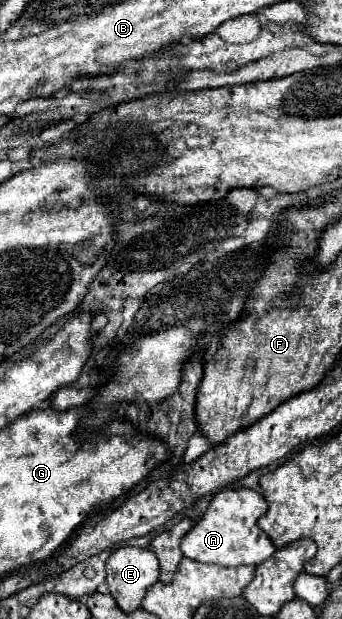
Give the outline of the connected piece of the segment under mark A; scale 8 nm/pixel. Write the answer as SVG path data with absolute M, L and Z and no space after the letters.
M222 489L214 493L204 517L184 535L180 541L180 549L184 557L200 561L200 563L216 563L224 567L238 565L260 565L276 547L270 537L258 529L256 521L266 513L264 497L254 489Z

